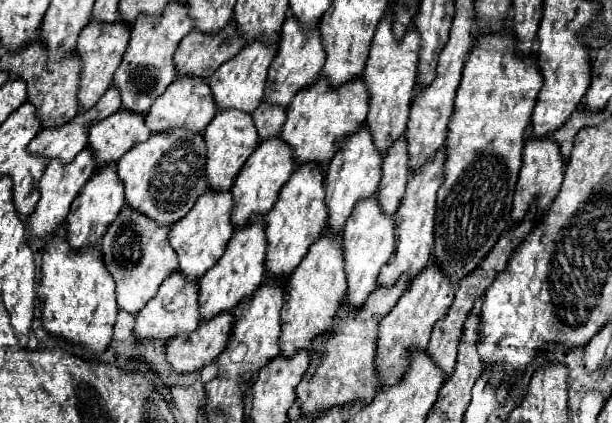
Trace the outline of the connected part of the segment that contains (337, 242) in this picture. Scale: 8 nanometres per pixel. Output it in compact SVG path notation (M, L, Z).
M327 227L309 247L305 259L297 265L285 285L285 305L281 309L281 353L291 355L297 349L311 351L313 337L333 329L333 315L347 291L347 275L343 273L343 235L327 237Z

